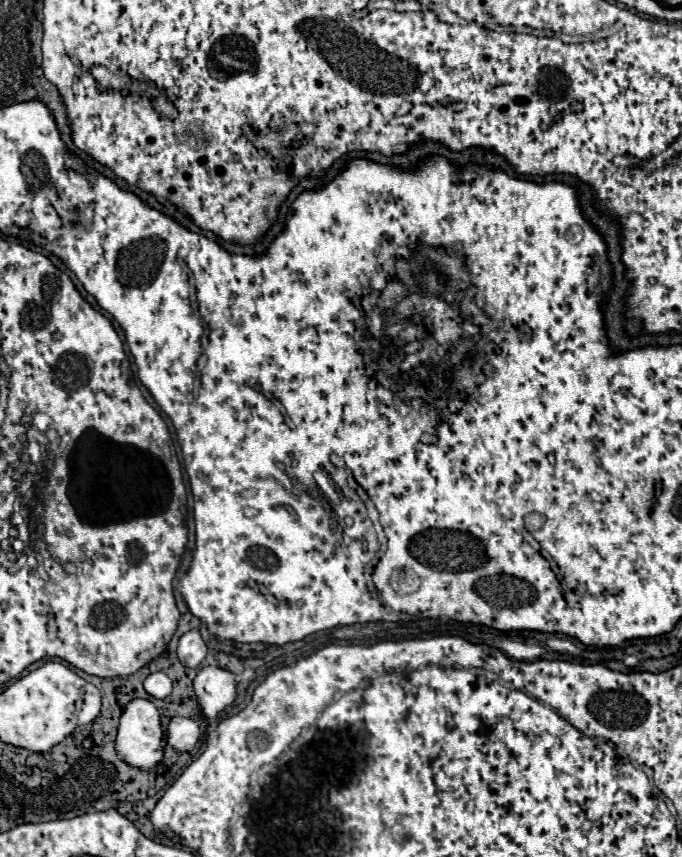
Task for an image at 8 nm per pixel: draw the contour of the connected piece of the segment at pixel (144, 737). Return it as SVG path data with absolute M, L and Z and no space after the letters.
M138 698L128 704L128 714L122 714L118 726L116 752L136 768L154 768L162 760L164 730L150 700Z

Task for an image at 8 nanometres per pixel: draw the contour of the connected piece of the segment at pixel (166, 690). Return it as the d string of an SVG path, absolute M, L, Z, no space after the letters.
M154 672L144 680L144 690L154 698L166 698L172 692L172 682L164 672Z

